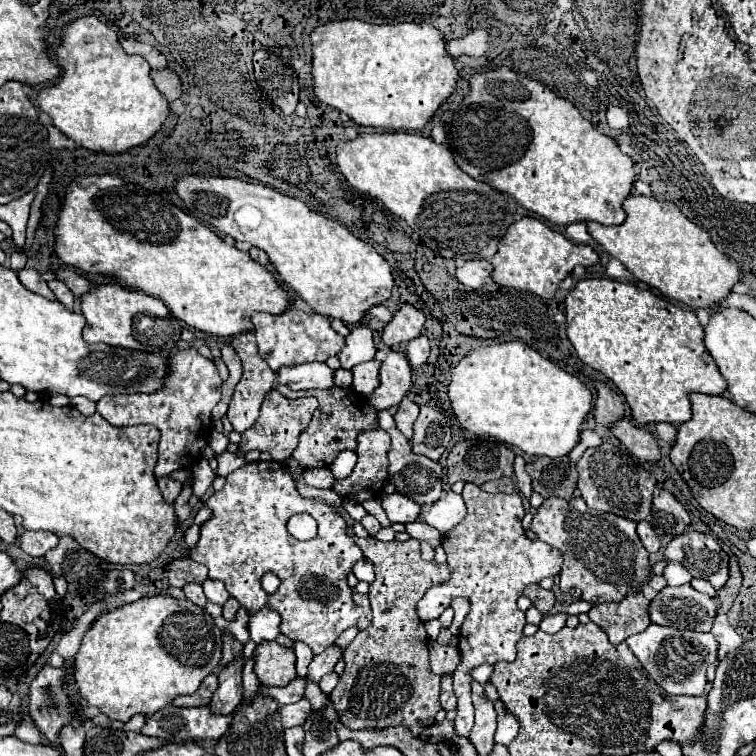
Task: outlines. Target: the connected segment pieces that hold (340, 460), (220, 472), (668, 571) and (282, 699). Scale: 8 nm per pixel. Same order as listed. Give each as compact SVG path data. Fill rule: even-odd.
M344 450L344 452L340 452L338 454L338 458L334 460L334 464L330 466L330 470L332 470L332 474L334 474L334 478L346 478L346 476L350 476L350 472L354 469L354 466L357 462L357 456L354 452L350 450Z
M222 452L216 458L218 458L218 470L214 472L216 476L228 476L230 472L234 472L236 468L240 468L244 464L244 458L238 458L232 452Z
M666 560L664 578L666 578L668 586L680 586L680 584L688 584L692 580L692 574L682 564L674 564L674 562Z
M296 678L292 680L288 686L262 686L260 690L266 692L266 696L270 698L276 698L280 704L292 704L304 697L305 683L307 678Z

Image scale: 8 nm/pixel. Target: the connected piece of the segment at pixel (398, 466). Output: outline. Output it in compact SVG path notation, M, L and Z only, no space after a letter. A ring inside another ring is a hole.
M382 410L378 414L378 422L380 422L380 428L384 428L392 438L392 446L388 450L388 462L390 462L388 472L390 472L390 480L396 486L396 490L400 494L412 498L414 502L434 502L434 500L438 500L442 496L442 466L438 462L432 462L426 456L418 456L418 454L412 452L410 442L398 432L390 412Z

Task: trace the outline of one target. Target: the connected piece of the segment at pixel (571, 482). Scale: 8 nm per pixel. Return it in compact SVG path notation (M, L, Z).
M540 456L526 464L526 472L532 478L534 492L538 492L542 498L558 496L570 500L574 496L578 472L576 468L570 468L564 458Z

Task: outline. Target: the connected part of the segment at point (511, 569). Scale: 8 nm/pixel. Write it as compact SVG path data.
M468 482L464 484L462 498L466 500L468 506L468 516L464 522L460 522L456 528L452 528L444 538L442 538L442 548L446 550L448 556L448 566L450 566L450 580L446 584L434 584L430 590L426 590L424 598L417 604L417 614L420 620L437 619L442 612L450 607L454 596L464 596L470 600L470 612L460 628L460 664L456 672L452 674L454 680L454 692L458 698L458 708L456 708L456 720L454 728L460 736L468 736L474 724L474 708L472 708L472 670L482 666L482 664L496 664L500 660L512 662L516 658L516 642L524 636L524 612L518 610L516 600L522 596L522 590L528 584L538 584L546 576L556 576L562 566L562 552L548 546L542 540L532 540L526 536L526 530L522 528L522 518L524 518L524 506L522 498L512 492L512 494L488 494L480 486Z

